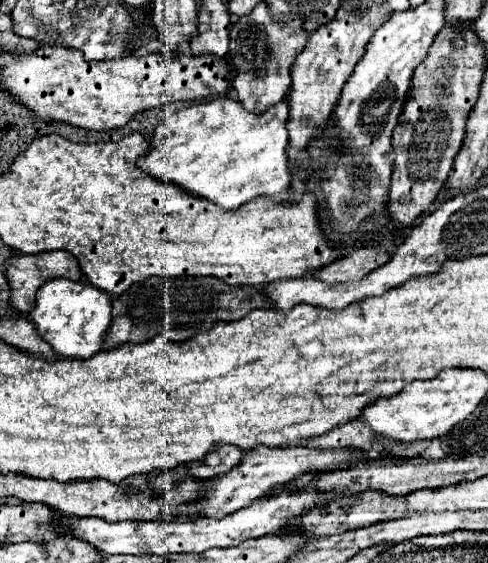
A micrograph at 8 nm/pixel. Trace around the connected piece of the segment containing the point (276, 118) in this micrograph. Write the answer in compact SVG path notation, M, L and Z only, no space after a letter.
M211 97L205 103L193 103L173 115L169 115L157 129L151 139L149 151L145 153L143 161L137 159L137 167L147 175L167 183L181 187L183 191L207 199L211 203L221 205L223 209L239 209L241 205L253 201L255 197L271 197L283 199L291 187L291 167L285 155L289 137L287 137L287 123L289 107L287 101L277 103L269 111L261 115L251 115L245 107L231 99L231 97Z

